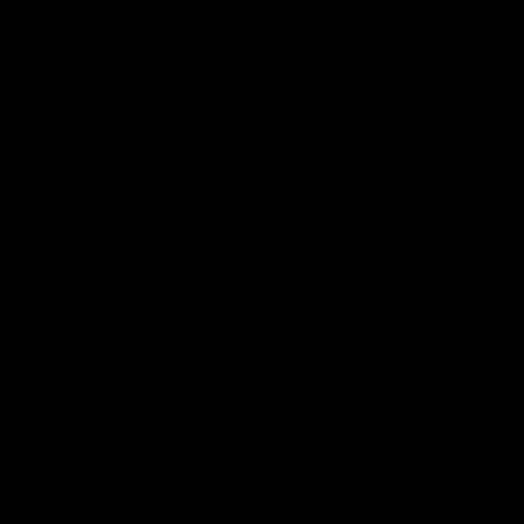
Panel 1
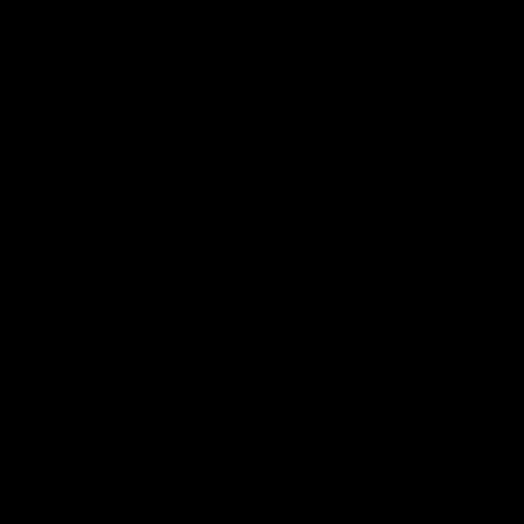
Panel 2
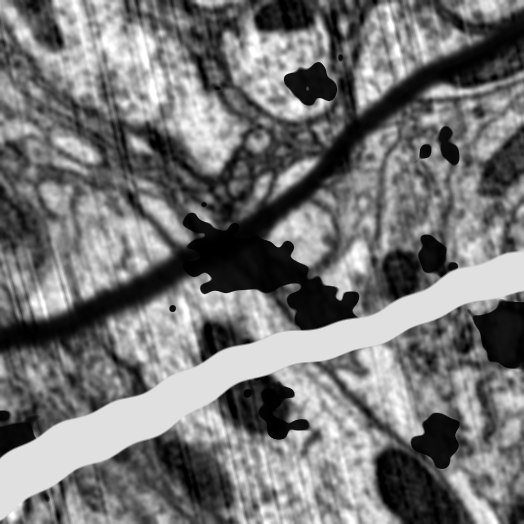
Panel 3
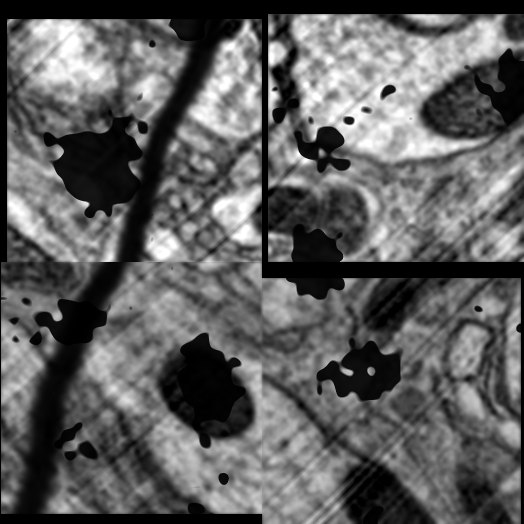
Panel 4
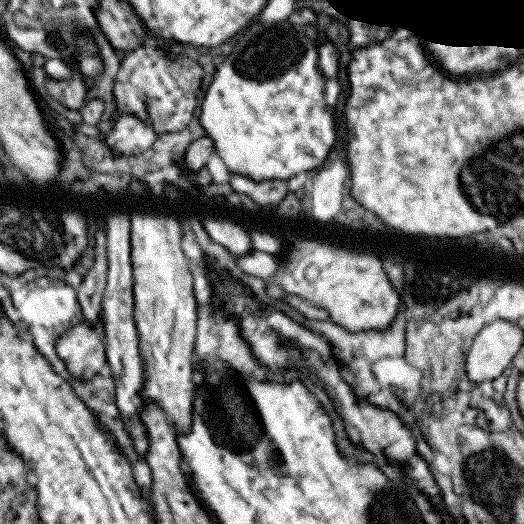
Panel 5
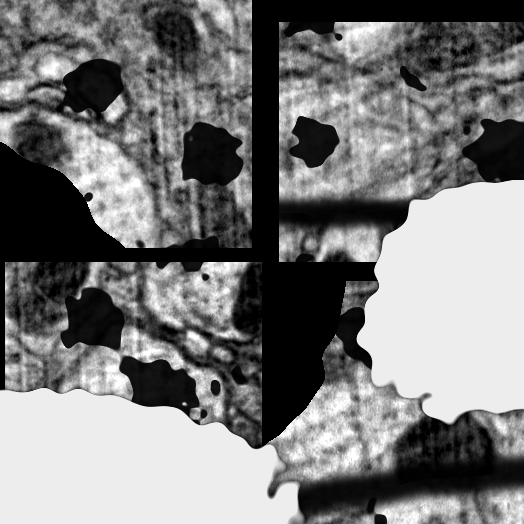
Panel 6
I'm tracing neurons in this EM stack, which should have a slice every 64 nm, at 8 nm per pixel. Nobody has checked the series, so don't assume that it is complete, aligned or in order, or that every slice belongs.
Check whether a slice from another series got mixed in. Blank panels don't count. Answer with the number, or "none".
none

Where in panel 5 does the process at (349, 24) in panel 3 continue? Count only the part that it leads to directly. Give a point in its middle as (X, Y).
(329, 55)

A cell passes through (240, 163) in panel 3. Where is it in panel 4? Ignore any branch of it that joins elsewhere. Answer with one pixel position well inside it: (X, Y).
(194, 199)

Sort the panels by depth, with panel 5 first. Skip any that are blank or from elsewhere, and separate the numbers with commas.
5, 4, 6, 3

